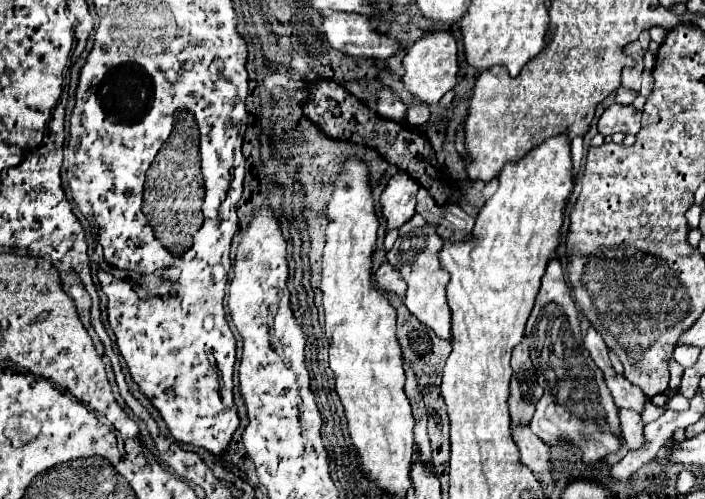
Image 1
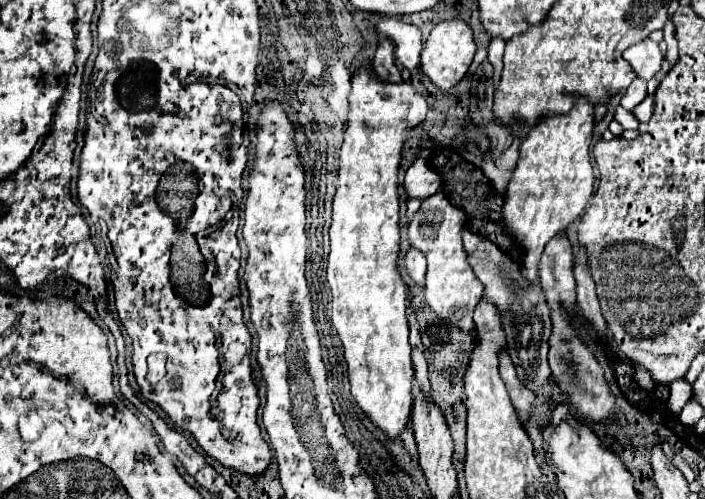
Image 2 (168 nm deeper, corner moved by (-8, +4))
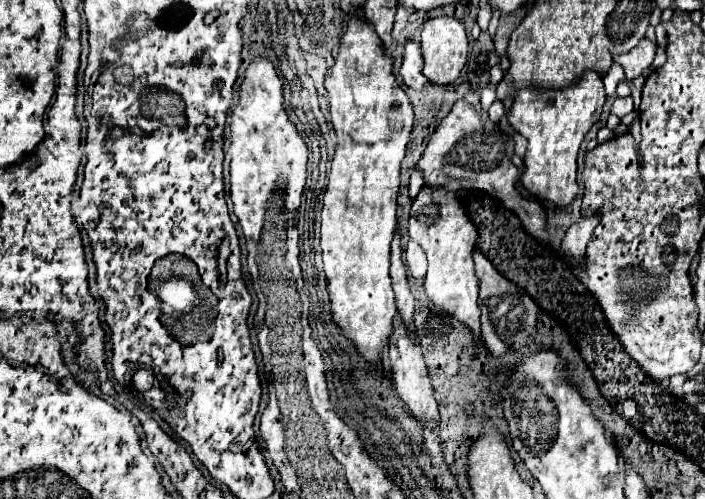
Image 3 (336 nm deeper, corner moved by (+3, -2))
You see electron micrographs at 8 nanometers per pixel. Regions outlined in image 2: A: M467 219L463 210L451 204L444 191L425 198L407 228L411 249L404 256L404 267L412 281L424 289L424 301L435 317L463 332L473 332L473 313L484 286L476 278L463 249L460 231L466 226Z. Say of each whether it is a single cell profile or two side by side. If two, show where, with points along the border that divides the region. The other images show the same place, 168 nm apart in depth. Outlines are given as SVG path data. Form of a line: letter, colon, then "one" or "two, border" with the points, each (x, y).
A: two, border (411, 247), (418, 249), (425, 259), (426, 270), (423, 287)

